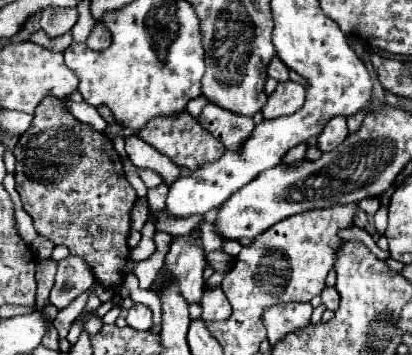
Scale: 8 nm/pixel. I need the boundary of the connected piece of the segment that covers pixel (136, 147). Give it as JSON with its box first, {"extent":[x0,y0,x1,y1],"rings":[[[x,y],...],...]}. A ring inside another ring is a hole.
{"extent":[125,135,181,187],"rings":[[[137,135],[125,139],[125,151],[133,165],[157,171],[167,187],[169,187],[169,183],[173,183],[173,179],[177,179],[177,175],[181,175],[179,167],[169,157],[155,151],[151,145],[141,141]]]}

